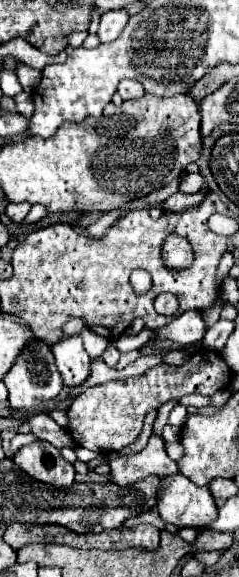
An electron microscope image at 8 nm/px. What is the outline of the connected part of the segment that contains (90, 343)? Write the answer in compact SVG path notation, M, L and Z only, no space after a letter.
M83 329L83 331L79 331L77 335L83 339L83 347L85 347L85 351L87 351L91 357L99 357L99 355L107 349L107 345L109 345L107 339L95 335L95 333L89 331L89 329Z

